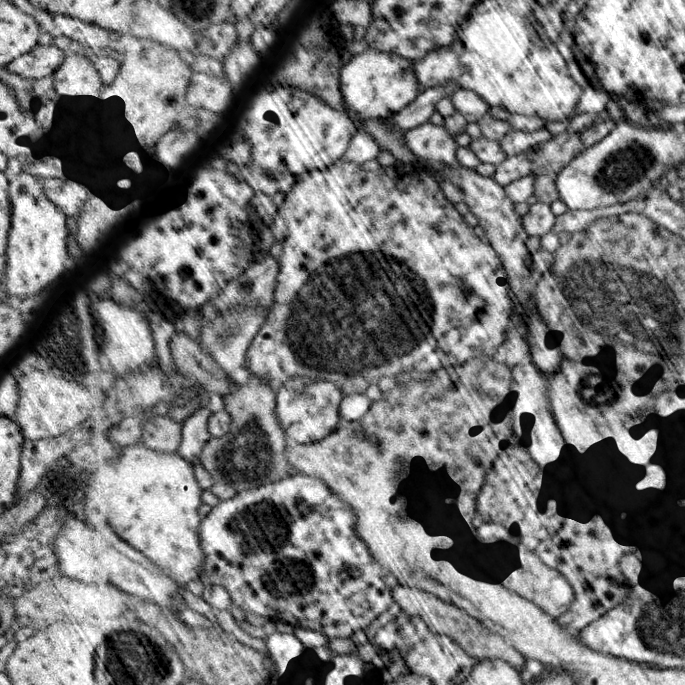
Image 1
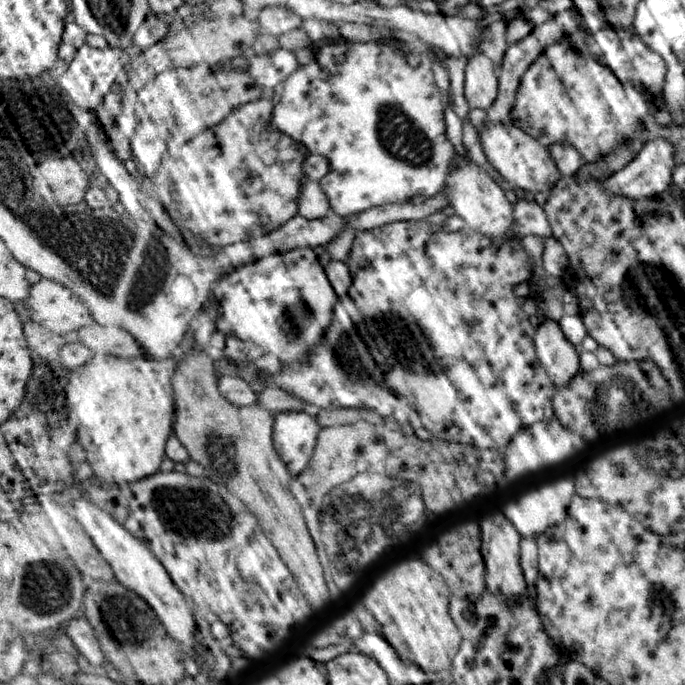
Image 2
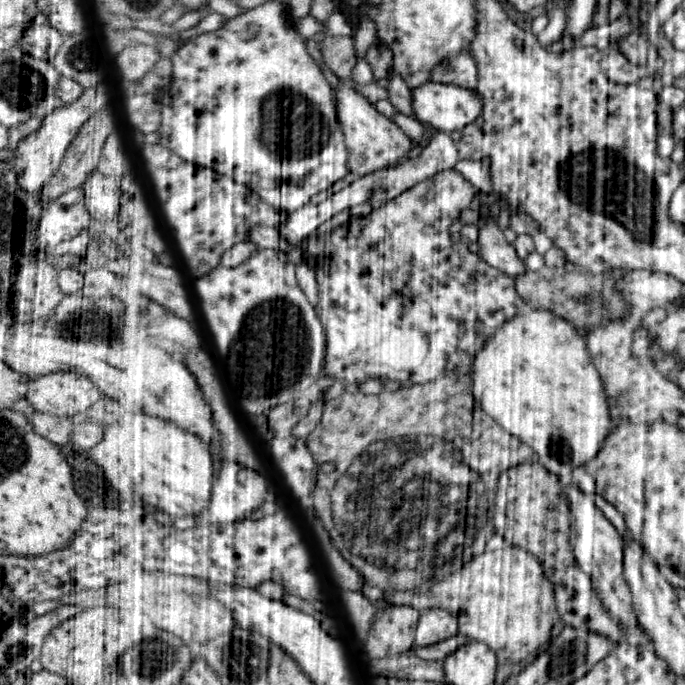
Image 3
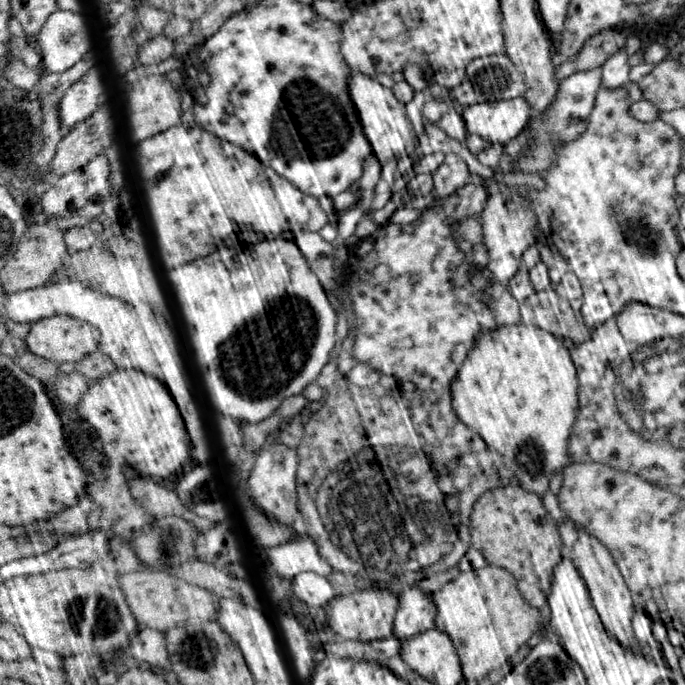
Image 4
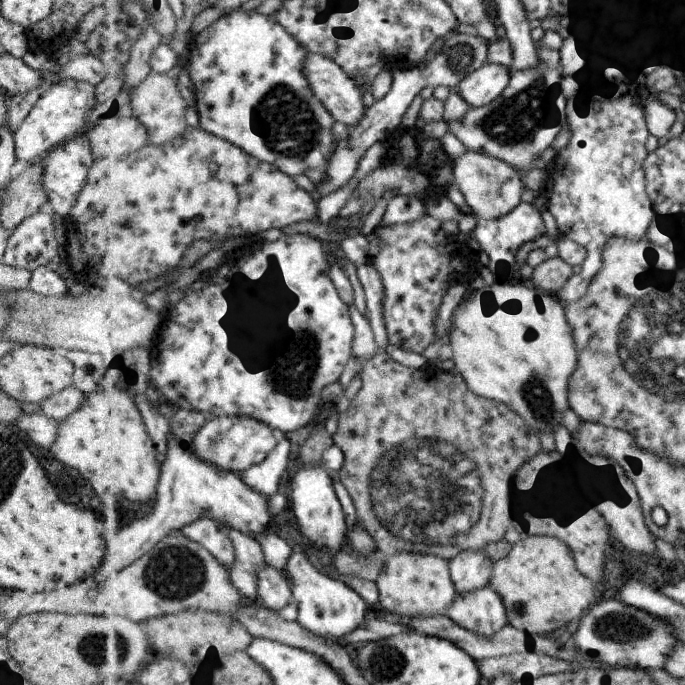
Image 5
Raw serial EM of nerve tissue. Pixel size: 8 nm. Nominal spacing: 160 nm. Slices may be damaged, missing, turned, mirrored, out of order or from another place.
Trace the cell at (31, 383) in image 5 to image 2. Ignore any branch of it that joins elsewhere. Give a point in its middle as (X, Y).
(52, 306)

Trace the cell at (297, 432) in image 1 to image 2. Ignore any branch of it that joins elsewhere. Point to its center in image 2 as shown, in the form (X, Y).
(297, 435)

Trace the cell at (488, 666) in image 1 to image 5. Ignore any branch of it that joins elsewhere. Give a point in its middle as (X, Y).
(482, 610)

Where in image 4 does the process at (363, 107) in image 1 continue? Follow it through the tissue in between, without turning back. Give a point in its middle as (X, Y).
(501, 122)

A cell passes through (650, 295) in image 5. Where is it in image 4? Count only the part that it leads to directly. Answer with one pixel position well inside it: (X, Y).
(666, 397)

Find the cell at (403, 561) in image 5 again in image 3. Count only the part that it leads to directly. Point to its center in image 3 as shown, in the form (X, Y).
(393, 634)

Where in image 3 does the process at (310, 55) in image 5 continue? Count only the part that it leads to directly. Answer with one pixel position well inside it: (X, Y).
(375, 141)

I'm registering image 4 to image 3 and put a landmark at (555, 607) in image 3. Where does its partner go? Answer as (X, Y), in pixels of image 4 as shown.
(524, 633)

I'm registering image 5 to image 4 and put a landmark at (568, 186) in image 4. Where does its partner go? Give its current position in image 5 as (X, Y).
(550, 153)

